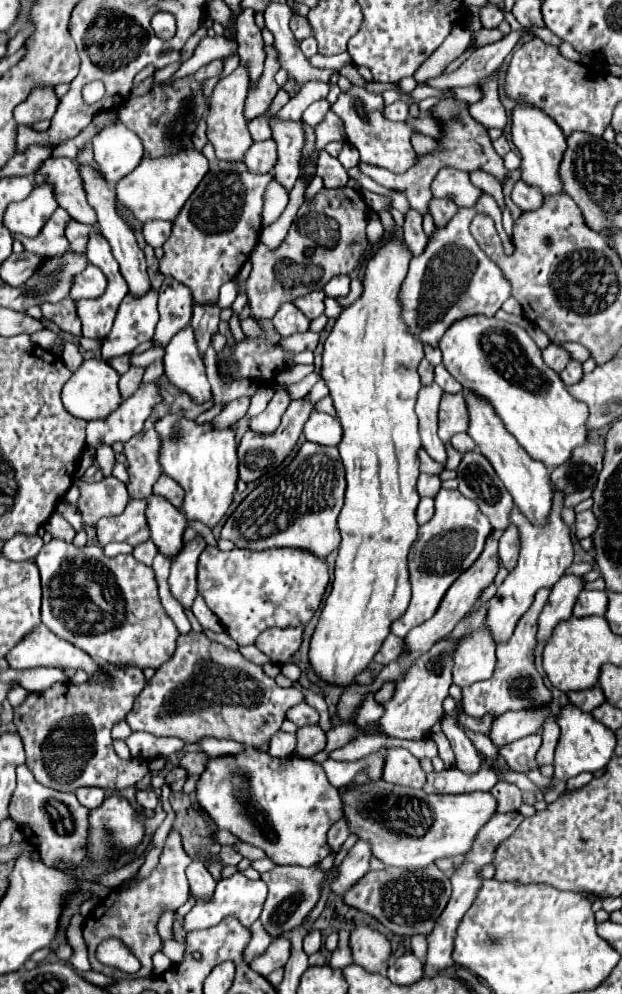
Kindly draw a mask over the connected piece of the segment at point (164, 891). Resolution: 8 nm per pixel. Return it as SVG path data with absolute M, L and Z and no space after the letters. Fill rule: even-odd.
M173 828L165 842L165 850L161 854L161 860L157 864L157 868L151 872L149 878L143 880L135 880L131 882L131 886L127 890L117 890L113 892L107 902L103 902L101 906L117 906L117 910L113 912L105 912L101 914L99 908L91 910L85 922L85 942L89 946L89 962L91 968L95 972L99 972L99 962L95 958L95 948L99 946L99 942L107 940L107 938L117 938L117 940L137 940L137 942L123 942L133 956L141 962L141 970L145 974L135 974L135 976L149 976L153 966L151 966L151 956L161 950L161 938L157 934L157 920L161 916L163 910L177 910L179 906L183 906L189 898L189 884L187 884L187 876L185 876L185 868L191 864L191 858L185 854L183 844L181 844L181 834ZM117 898L117 900L115 900ZM101 914L101 916L99 916ZM145 968L145 970L143 970Z

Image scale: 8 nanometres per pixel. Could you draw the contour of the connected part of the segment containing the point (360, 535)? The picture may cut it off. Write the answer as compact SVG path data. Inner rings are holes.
M395 234L385 238L381 248L375 250L367 262L361 298L347 306L335 320L323 350L321 378L329 388L337 418L343 426L343 438L337 448L347 472L347 492L345 506L339 514L343 540L335 560L335 580L321 610L317 628L311 636L309 662L313 672L323 682L335 686L351 684L355 676L369 666L383 640L389 636L391 624L401 618L401 614L405 614L411 600L407 554L417 540L419 530L415 508L419 504L417 450L421 448L415 402L423 386L417 372L417 366L423 360L423 344L419 338L409 334L405 320L401 318L399 302L399 290L407 276L411 258L413 254L409 254L409 248Z

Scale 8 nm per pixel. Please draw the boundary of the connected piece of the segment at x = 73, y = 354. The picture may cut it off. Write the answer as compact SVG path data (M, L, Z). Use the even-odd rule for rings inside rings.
M70 342L65 343L61 357L63 363L72 372L78 370L78 368L81 366L81 364L84 361L84 358L79 351L78 345Z

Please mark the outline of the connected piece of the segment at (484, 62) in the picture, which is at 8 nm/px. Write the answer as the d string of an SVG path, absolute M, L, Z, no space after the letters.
M541 26L541 28L529 28L529 30L513 30L511 34L507 34L505 38L501 38L497 42L477 48L471 54L471 58L459 70L451 72L451 74L437 76L437 78L433 78L433 80L429 80L425 84L433 86L433 88L441 88L441 90L443 88L453 88L453 86L479 84L483 78L487 78L489 74L493 74L503 64L503 60L511 54L511 50L517 46L517 42L519 42L519 38L523 34L539 36L541 40L547 40L553 46L561 44L561 40L555 38L545 26Z

